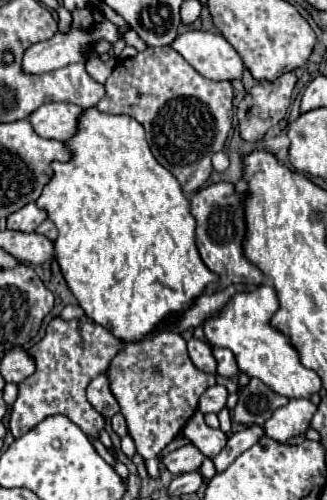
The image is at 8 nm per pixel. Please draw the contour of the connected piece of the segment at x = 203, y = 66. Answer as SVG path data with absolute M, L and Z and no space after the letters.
M190 29L178 35L170 47L176 49L202 77L214 81L242 77L242 59L222 35L204 29Z

